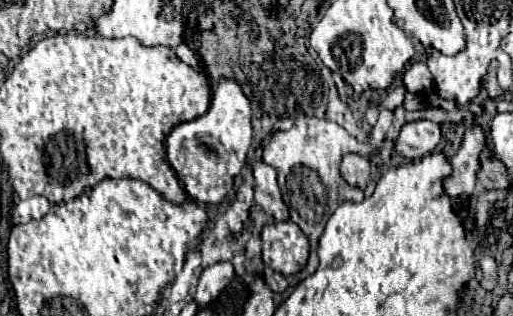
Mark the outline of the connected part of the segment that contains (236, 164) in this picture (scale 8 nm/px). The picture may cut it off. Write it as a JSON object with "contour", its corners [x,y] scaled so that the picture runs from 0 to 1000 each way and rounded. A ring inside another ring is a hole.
{"contour":[[[431,250],[411,339],[388,377],[339,402],[324,446],[326,506],[341,535],[361,604],[392,642],[427,649],[454,592],[458,554],[478,522],[478,491],[489,459],[489,332],[458,256]],[[368,541],[368,547],[365,547]]]}

